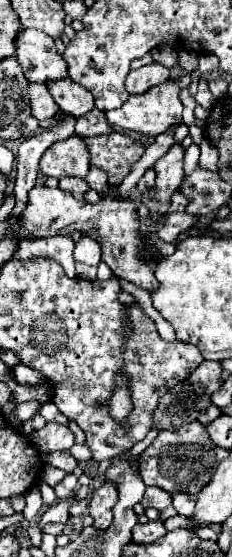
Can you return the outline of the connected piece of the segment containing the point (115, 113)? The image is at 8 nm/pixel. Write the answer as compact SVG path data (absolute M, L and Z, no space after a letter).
M183 79L181 81L167 81L161 83L157 87L151 87L149 91L141 93L141 95L131 95L119 109L107 111L107 119L111 125L117 125L125 131L133 131L139 135L149 135L149 137L157 137L165 131L169 131L171 127L177 127L183 123L181 119L181 111L183 105L179 101L179 89L185 87Z

